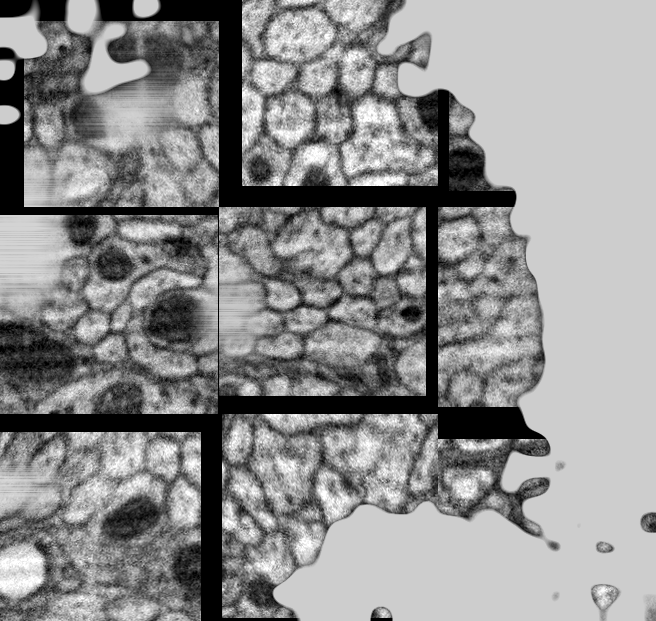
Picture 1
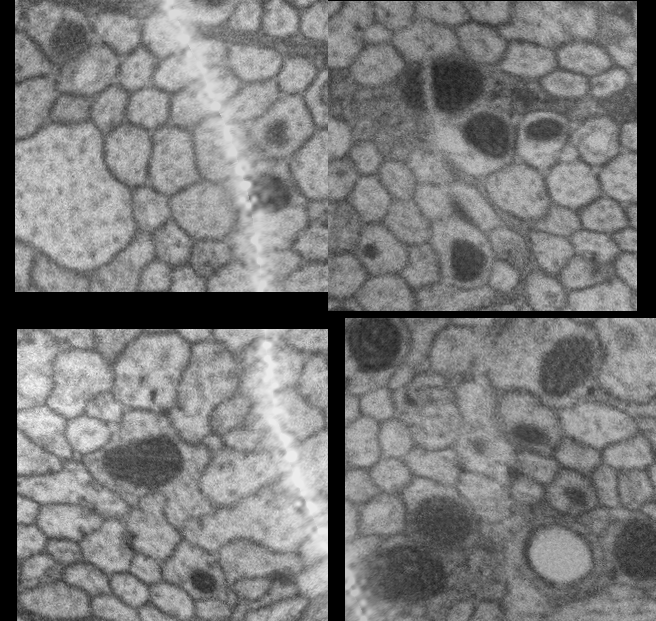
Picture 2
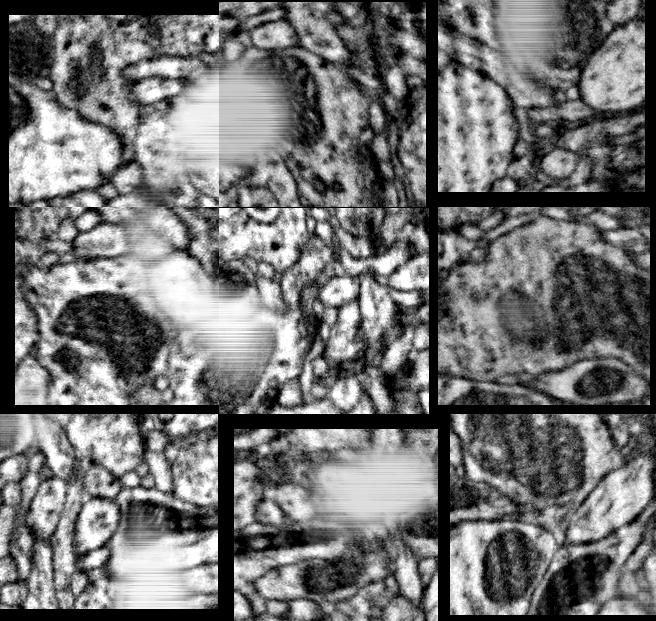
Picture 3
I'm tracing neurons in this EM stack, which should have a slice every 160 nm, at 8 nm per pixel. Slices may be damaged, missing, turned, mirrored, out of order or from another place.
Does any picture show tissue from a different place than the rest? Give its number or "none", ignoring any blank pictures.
3

